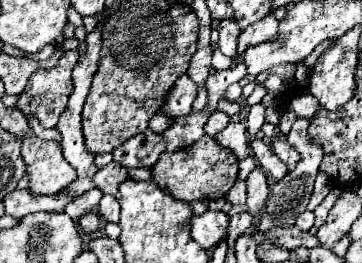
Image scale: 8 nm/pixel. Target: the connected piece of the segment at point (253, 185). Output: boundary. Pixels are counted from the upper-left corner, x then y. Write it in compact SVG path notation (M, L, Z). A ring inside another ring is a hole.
M254 168L250 172L250 176L246 178L246 186L248 186L248 200L246 200L248 212L252 216L258 216L260 210L266 206L266 200L268 200L268 194L270 194L264 172L260 168Z

